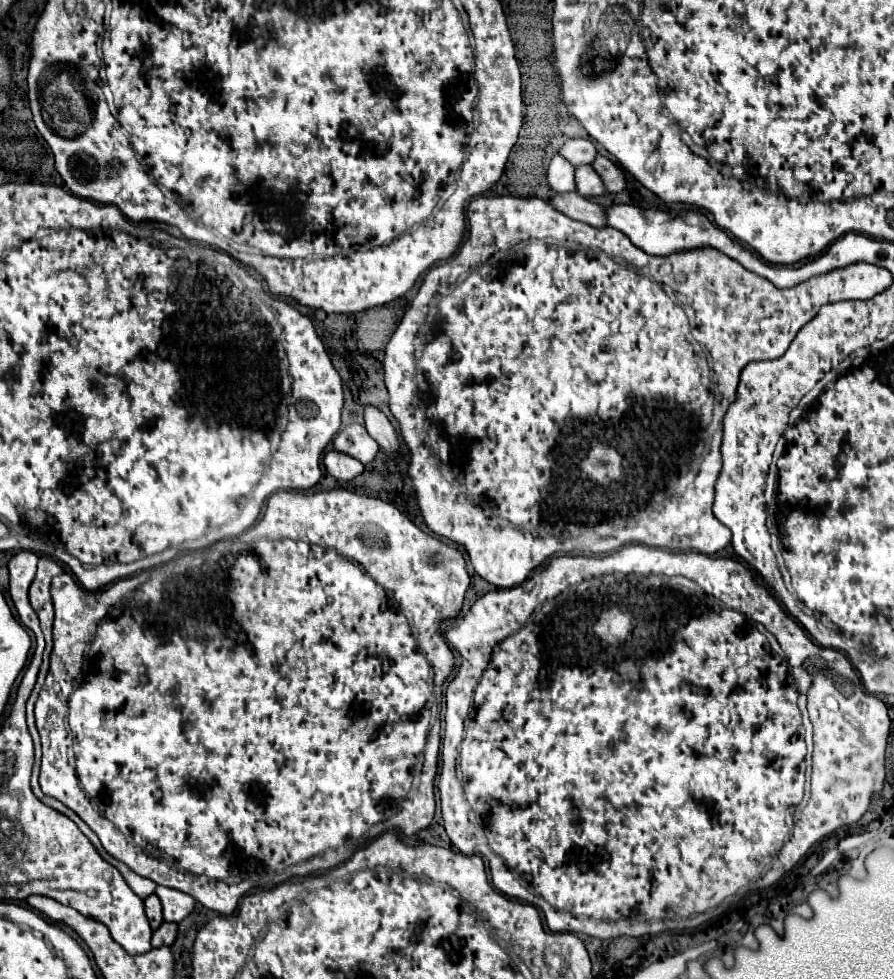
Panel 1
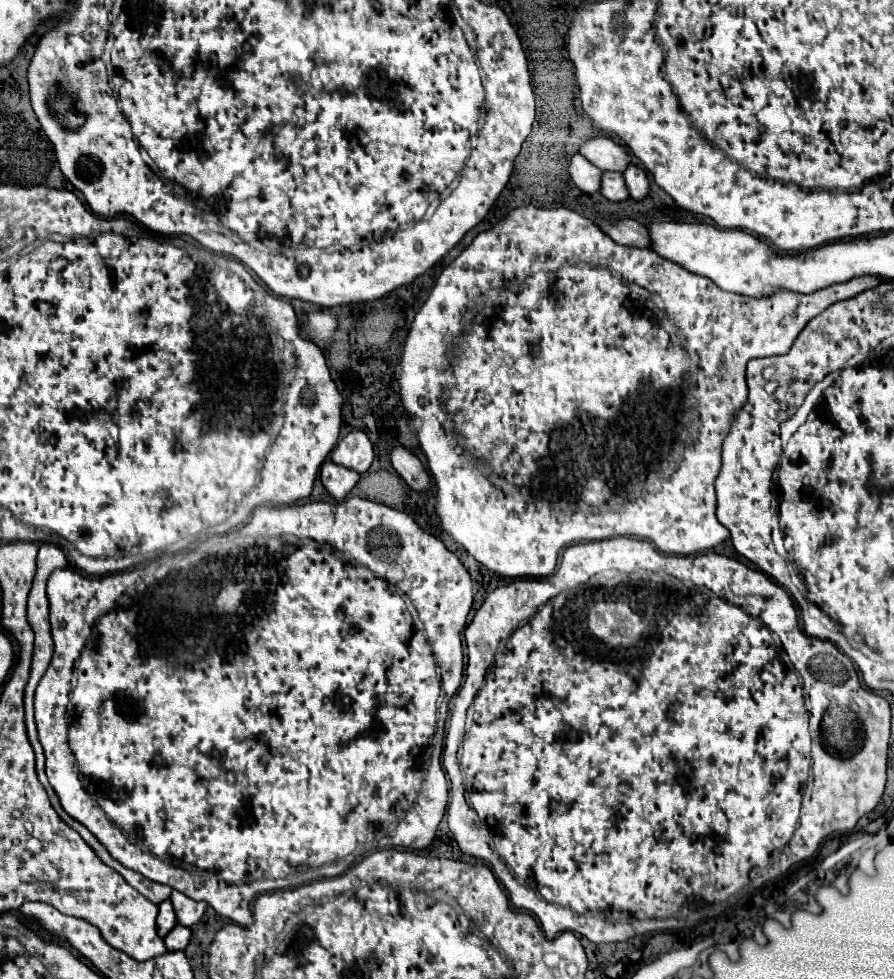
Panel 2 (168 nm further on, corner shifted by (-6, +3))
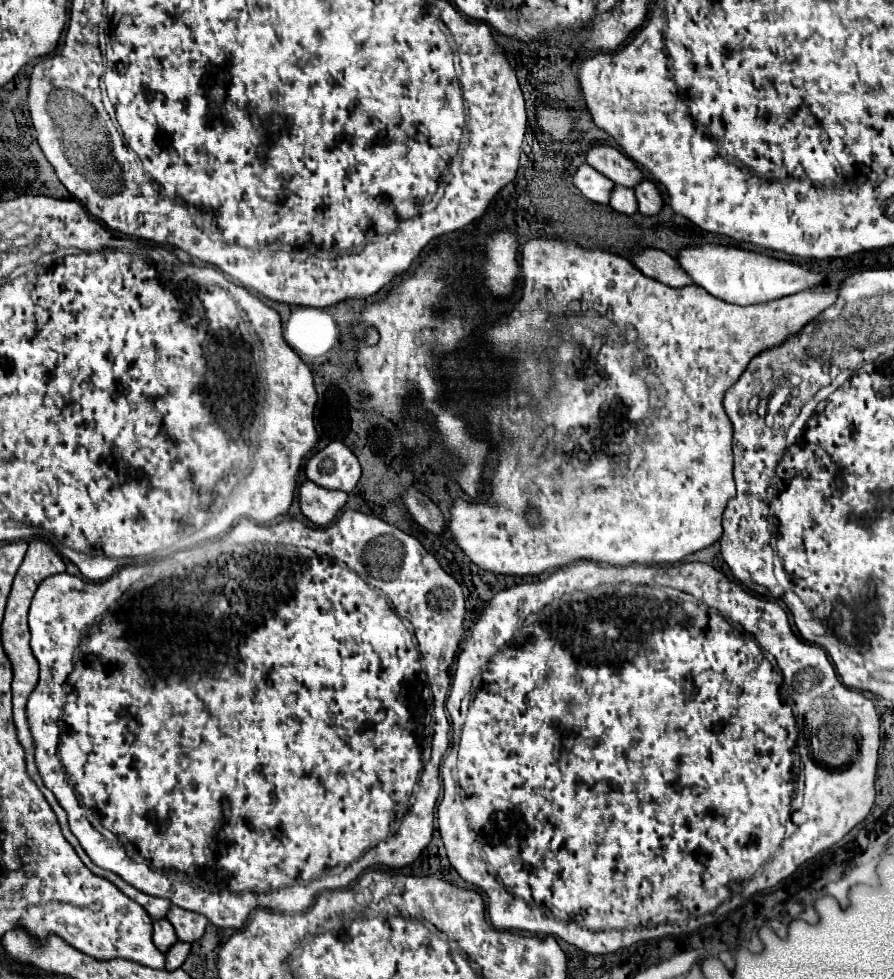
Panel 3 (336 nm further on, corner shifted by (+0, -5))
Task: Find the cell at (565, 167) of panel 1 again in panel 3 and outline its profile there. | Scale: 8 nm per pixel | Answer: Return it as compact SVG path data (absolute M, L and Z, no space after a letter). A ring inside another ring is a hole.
M582 164L574 176L574 186L592 202L596 204L608 204L612 194L612 180L608 180L604 174L596 172L592 166Z

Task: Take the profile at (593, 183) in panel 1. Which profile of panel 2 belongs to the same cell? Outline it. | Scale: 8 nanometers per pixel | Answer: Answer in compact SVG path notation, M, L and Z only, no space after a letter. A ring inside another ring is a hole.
M602 172L600 194L606 196L608 200L614 200L614 202L630 198L630 194L626 190L626 184L624 184L624 178L622 178L620 172Z

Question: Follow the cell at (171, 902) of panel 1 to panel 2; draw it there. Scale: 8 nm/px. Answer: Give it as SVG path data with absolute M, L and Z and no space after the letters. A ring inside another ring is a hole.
M172 890L170 900L174 904L174 912L176 912L178 924L182 924L182 926L194 926L202 918L206 908L208 908L206 902L192 900L192 898L188 898L186 894L182 894L178 890Z

